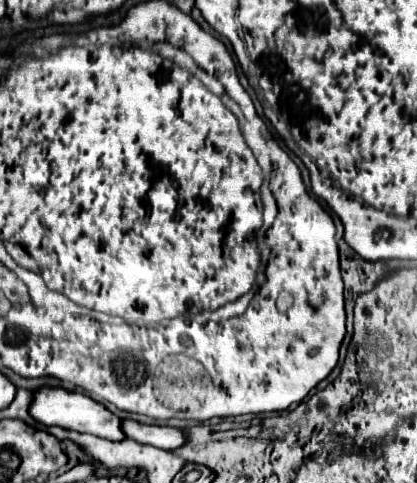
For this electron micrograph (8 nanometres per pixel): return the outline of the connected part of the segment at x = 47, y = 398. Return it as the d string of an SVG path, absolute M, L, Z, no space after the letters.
M42 388L40 392L36 392L30 414L46 426L62 426L62 428L76 430L76 432L88 432L88 434L94 434L112 442L120 442L126 438L122 430L122 420L118 416L114 416L110 410L106 410L102 404L94 402L92 398L84 394L66 392L62 388Z

